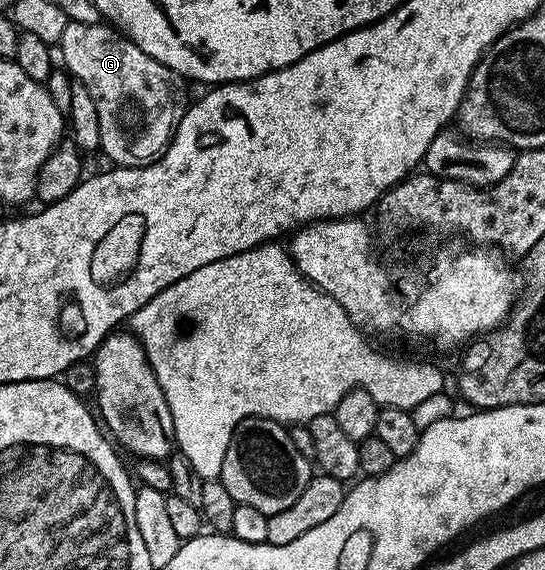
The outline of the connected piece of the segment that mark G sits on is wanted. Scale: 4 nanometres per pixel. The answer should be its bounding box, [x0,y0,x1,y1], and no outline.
[58,21,185,166]

